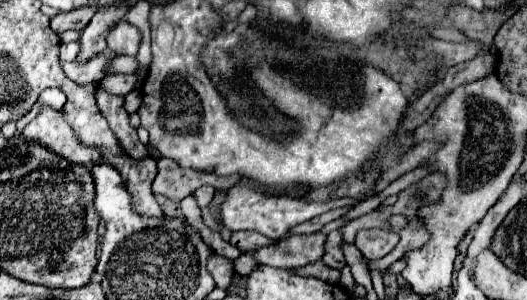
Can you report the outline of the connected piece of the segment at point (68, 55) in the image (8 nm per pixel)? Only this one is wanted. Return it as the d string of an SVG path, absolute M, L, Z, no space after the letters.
M71 42L71 44L61 44L61 60L63 62L73 62L79 54L79 44L77 42Z

